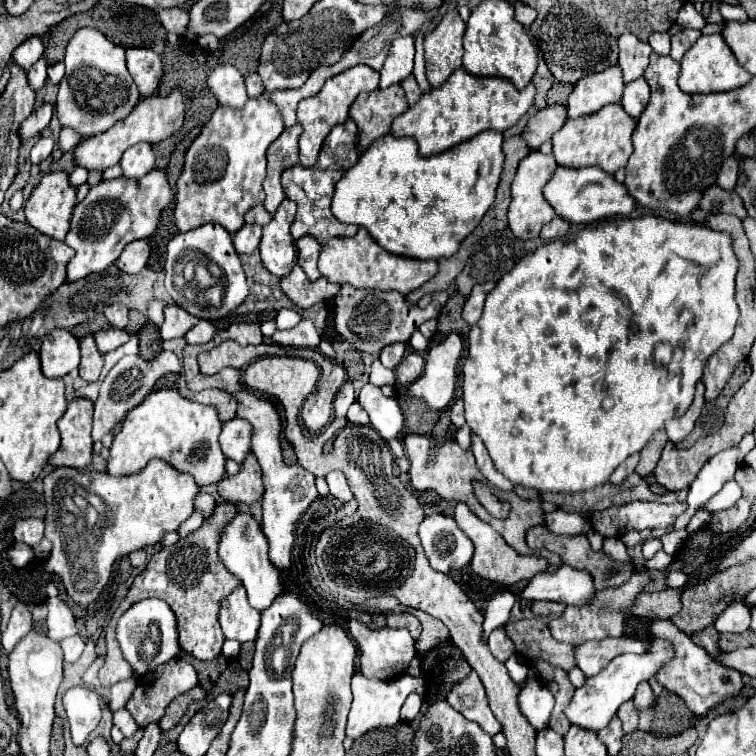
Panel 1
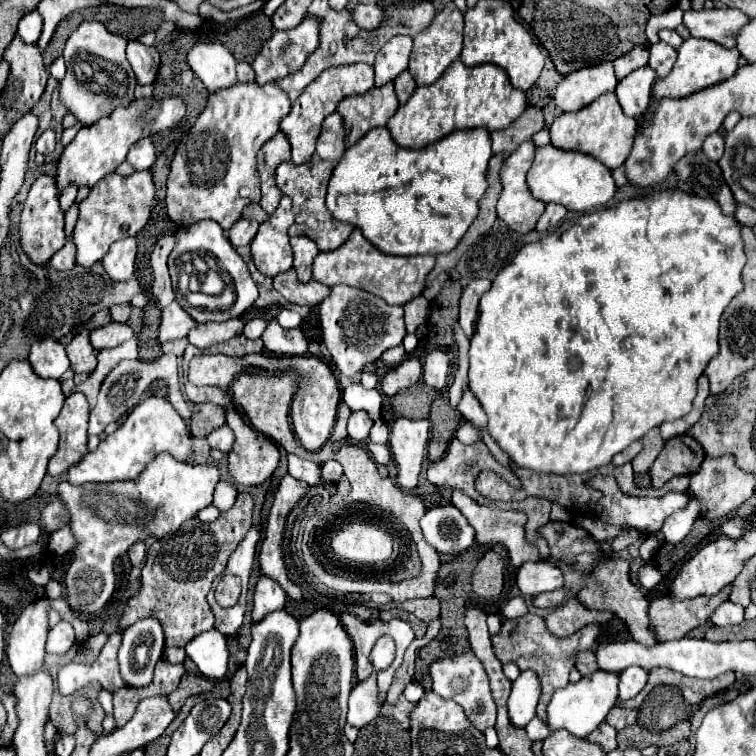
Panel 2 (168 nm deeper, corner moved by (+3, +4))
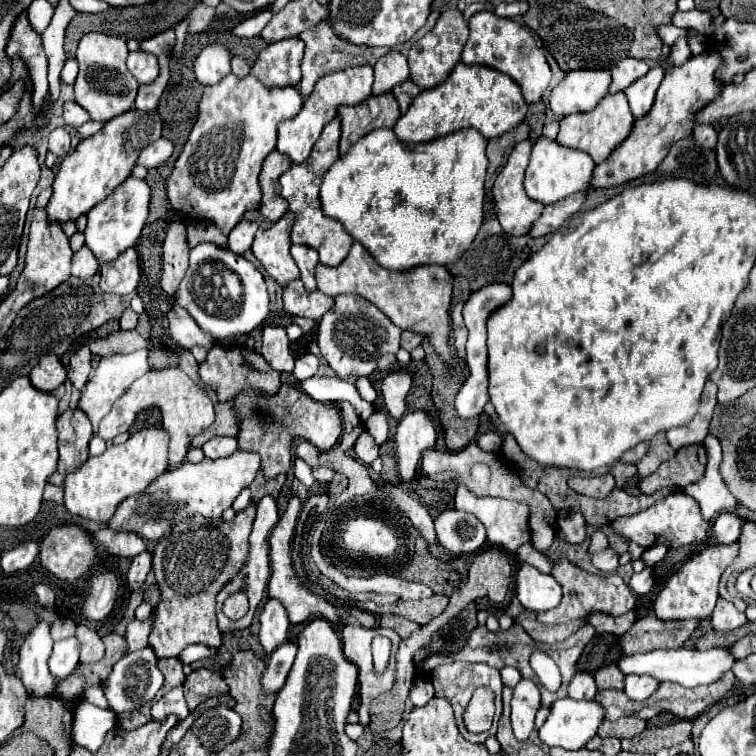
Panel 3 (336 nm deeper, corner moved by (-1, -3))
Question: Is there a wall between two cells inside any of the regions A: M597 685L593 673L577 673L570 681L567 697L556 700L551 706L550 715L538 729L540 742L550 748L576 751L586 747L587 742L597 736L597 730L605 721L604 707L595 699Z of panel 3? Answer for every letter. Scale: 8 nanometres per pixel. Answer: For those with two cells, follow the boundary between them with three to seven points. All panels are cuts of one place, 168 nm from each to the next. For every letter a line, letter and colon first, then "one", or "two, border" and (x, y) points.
A: two, border (567, 697), (581, 699), (594, 699)

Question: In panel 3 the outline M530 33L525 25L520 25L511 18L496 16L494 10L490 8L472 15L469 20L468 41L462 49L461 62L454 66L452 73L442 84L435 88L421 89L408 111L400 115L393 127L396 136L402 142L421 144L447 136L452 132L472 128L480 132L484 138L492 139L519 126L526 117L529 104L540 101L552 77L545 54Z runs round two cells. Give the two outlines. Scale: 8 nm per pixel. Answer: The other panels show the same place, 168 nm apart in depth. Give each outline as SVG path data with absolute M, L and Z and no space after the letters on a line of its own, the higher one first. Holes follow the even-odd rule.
M486 8L470 17L468 41L462 49L460 61L466 65L488 66L510 76L520 86L527 104L535 104L548 89L552 71L530 33L525 25L511 18L496 16L494 10Z
M461 61L442 84L421 89L393 129L402 142L411 144L428 143L467 128L477 130L486 139L492 139L519 126L526 117L528 107L520 86L510 76L488 66L466 65Z

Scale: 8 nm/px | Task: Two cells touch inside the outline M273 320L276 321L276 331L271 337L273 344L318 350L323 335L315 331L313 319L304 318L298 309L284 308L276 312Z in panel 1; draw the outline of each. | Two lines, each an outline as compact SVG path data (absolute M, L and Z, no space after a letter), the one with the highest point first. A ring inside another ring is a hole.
M284 308L276 312L273 320L276 321L276 330L292 329L296 327L303 318L298 309Z
M302 318L301 322L292 329L276 330L271 337L273 344L280 347L308 348L318 350L323 340L321 331L317 333L313 327L313 319Z

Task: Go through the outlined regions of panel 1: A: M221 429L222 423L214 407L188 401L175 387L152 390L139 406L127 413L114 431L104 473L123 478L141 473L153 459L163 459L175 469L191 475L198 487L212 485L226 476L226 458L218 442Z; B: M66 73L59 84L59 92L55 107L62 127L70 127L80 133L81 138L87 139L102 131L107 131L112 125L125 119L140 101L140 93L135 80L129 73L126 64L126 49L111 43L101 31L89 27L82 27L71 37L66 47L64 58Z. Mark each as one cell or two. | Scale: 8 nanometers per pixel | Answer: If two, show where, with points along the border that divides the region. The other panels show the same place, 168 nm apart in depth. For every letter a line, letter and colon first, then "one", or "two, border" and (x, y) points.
A: one
B: one

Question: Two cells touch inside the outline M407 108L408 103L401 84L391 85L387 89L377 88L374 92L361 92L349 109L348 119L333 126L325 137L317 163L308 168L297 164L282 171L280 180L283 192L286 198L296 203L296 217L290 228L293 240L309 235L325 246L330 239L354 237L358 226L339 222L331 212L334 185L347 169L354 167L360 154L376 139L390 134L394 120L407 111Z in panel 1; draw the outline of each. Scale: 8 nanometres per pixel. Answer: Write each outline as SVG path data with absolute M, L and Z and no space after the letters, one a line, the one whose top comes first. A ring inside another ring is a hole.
M401 84L357 95L349 109L348 118L353 119L357 125L358 153L364 153L376 139L390 134L394 120L407 111L407 108Z
M348 118L344 123L331 128L323 141L317 163L308 168L297 164L282 171L280 180L283 192L286 198L296 203L296 217L290 228L293 240L309 235L325 246L330 239L354 237L357 233L358 226L339 222L331 212L335 183L359 160L357 137L357 125L353 119Z

